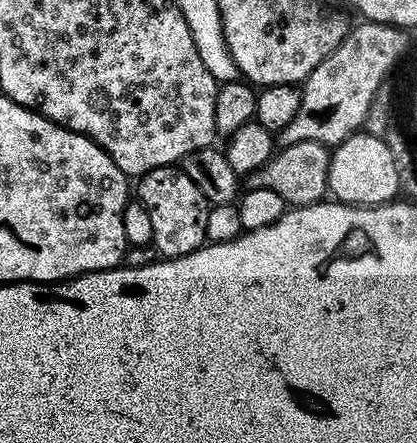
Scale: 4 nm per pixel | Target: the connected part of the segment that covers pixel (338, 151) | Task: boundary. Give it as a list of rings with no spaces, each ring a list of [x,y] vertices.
[[[357,131],[331,150],[328,193],[345,205],[387,205],[401,192],[398,167],[383,137]]]

